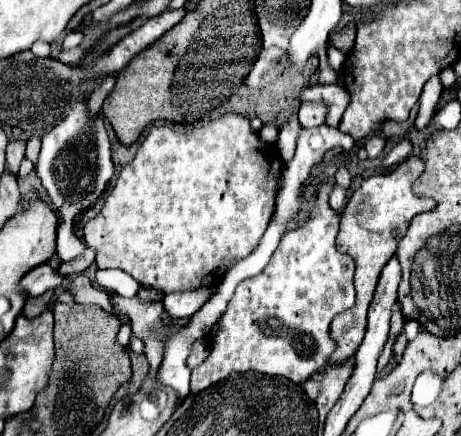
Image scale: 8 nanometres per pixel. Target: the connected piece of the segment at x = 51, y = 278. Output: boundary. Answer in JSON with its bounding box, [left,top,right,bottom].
[21,263,65,297]

